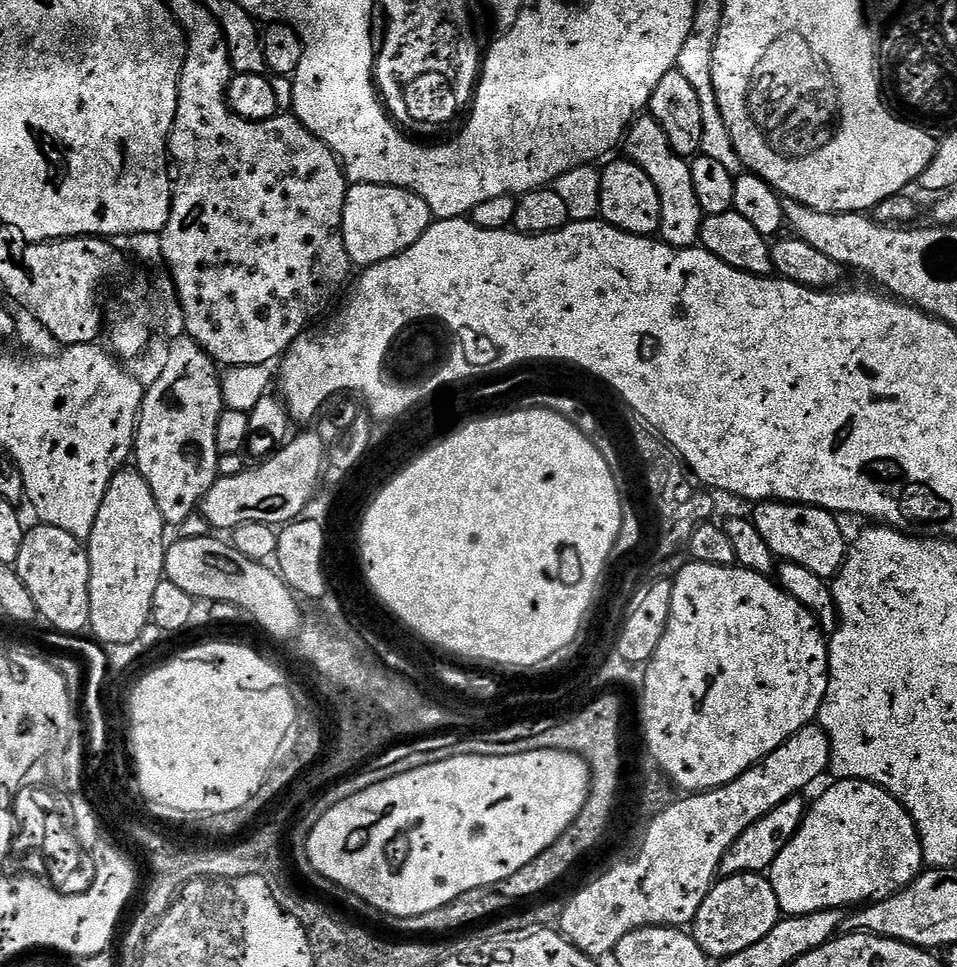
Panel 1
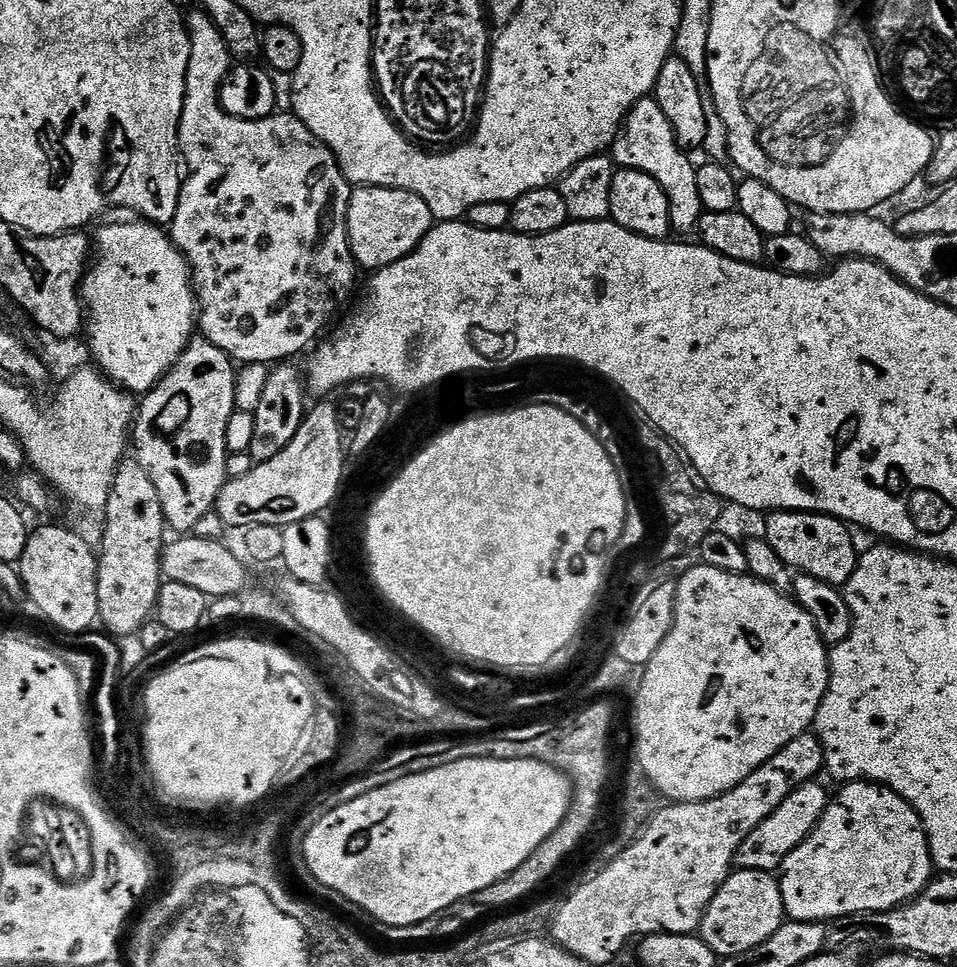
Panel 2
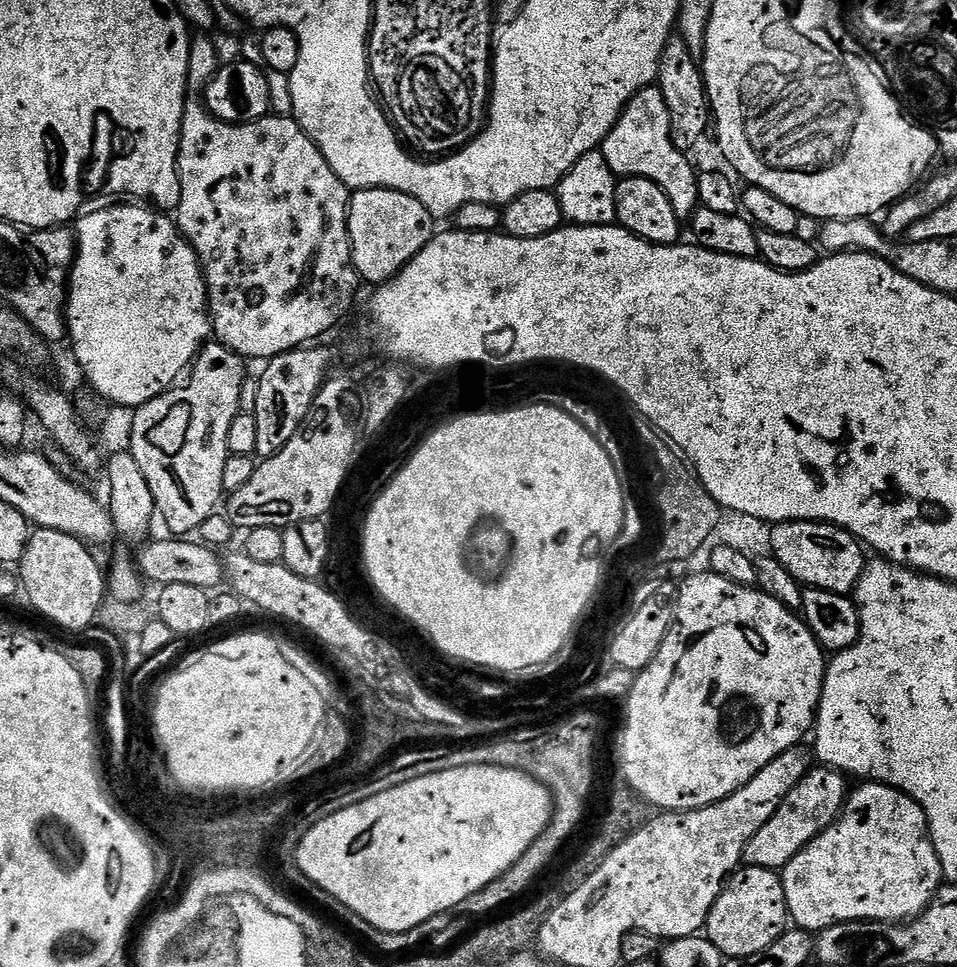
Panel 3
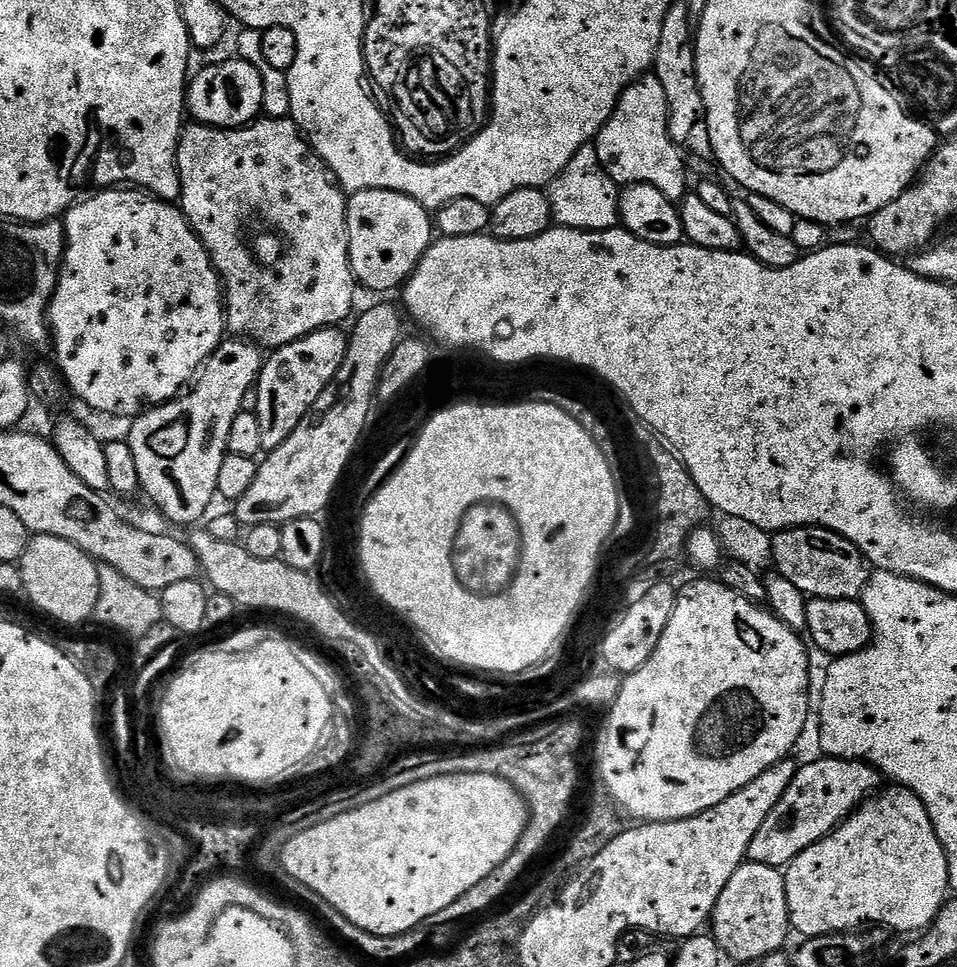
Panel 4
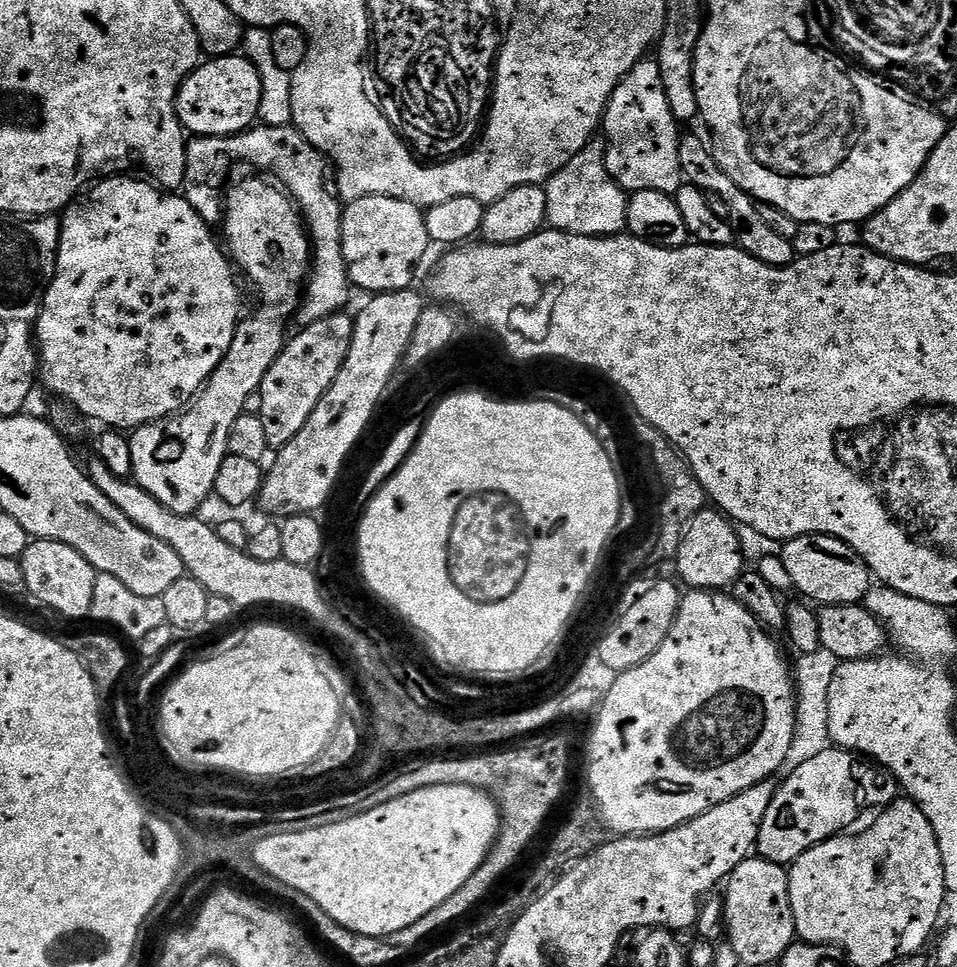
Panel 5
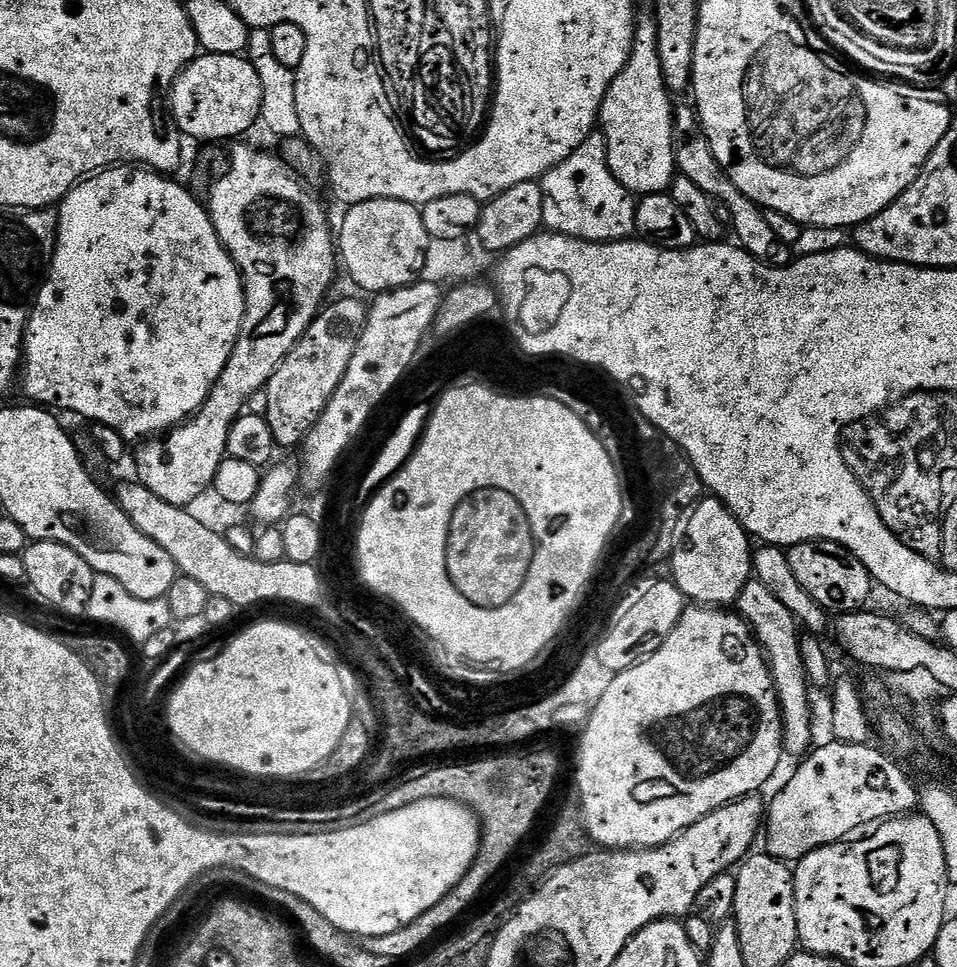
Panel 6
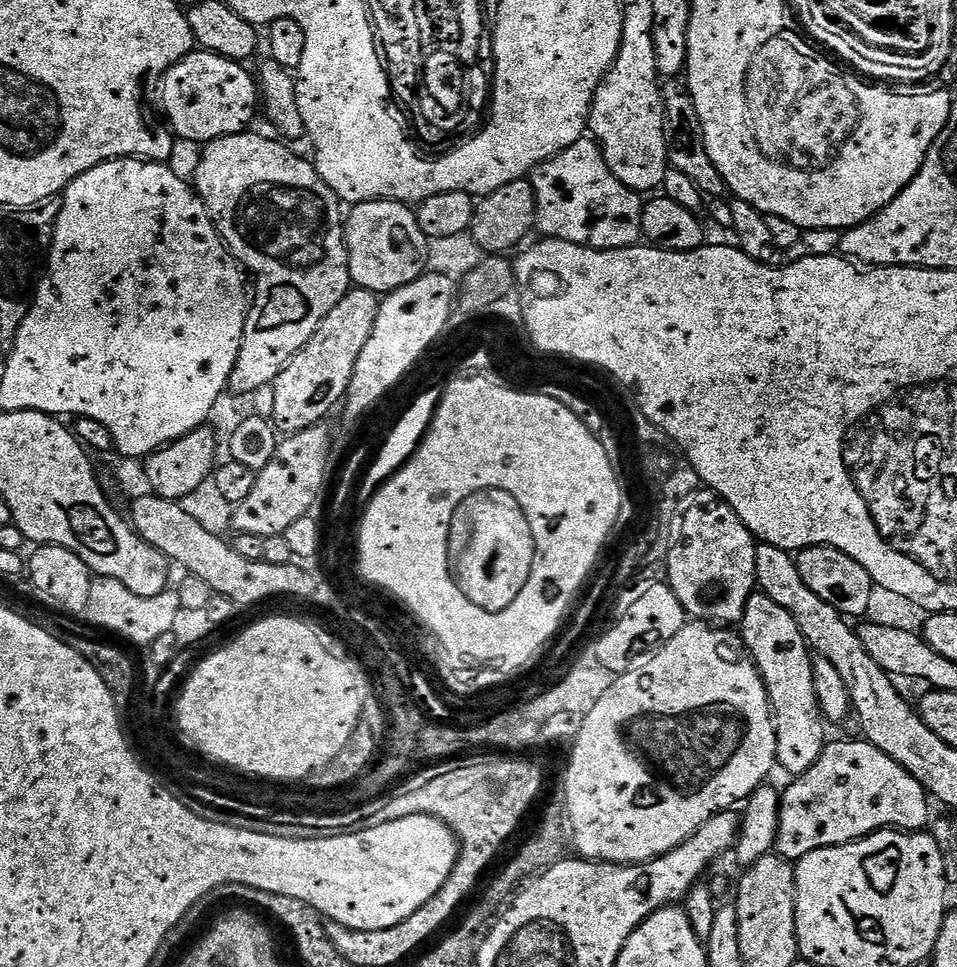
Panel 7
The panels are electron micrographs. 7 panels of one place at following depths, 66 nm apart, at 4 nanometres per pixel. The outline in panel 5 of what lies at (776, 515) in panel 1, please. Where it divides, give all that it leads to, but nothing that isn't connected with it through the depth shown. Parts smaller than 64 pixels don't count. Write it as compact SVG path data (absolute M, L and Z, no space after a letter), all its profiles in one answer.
M799 536L783 541L778 555L790 574L793 589L816 606L860 604L874 584L863 558L849 544L833 536Z

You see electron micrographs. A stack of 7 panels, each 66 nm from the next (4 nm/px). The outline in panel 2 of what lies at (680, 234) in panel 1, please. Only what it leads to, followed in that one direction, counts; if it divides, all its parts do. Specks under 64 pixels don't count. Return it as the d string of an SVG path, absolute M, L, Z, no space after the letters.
M645 98L628 111L616 141L612 143L610 156L620 168L633 168L639 172L650 174L668 199L670 206L670 222L672 232L695 233L700 226L700 217L705 208L699 198L697 185L697 165L688 161L689 153L676 144L674 130L670 130L670 122L666 114L662 114L662 106L658 106L655 98Z

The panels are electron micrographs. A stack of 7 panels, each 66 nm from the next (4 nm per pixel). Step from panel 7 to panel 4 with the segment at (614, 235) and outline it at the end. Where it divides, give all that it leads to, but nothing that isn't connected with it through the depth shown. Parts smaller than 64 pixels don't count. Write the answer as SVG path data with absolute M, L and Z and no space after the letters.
M588 145L575 155L566 170L551 185L549 196L553 221L563 228L604 231L619 225L620 190L598 158L595 145Z

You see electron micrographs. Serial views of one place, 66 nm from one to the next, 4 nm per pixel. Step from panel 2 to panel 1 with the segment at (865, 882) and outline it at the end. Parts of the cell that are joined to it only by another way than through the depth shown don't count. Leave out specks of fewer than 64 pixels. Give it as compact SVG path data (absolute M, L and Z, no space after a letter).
M836 780L832 785L817 798L816 801L807 805L804 813L804 821L798 826L798 830L788 842L786 846L782 846L782 850L772 863L772 867L768 869L766 875L768 881L774 886L774 894L778 894L778 902L780 903L780 911L784 916L809 916L818 910L826 910L827 908L847 909L847 904L856 904L852 906L864 906L869 902L877 900L885 900L887 896L894 895L901 888L905 888L908 884L913 884L916 877L920 875L925 867L924 855L922 854L922 846L920 845L920 835L914 826L914 822L910 818L910 814L903 806L896 801L884 788L880 788L876 784L871 784L865 780Z

